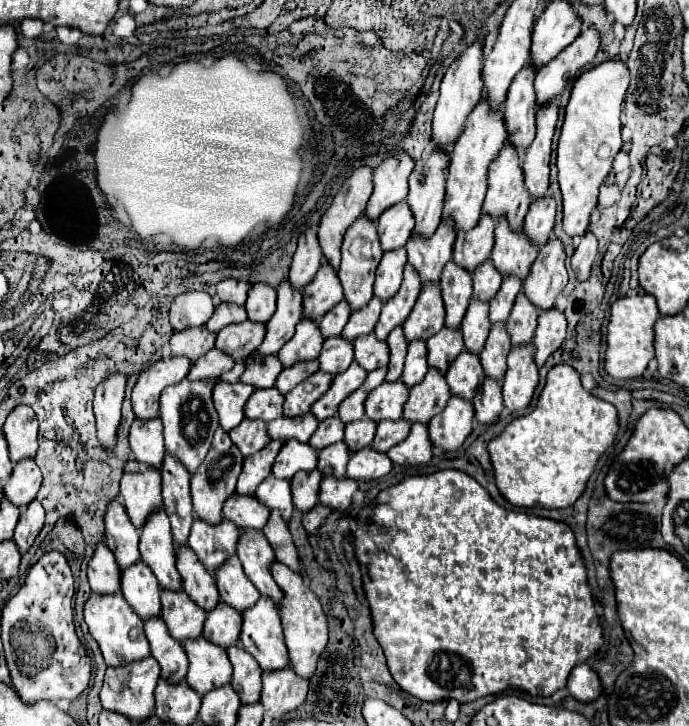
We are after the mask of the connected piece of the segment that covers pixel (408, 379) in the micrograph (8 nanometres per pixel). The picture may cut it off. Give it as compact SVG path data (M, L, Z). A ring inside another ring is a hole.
M409 341L409 353L405 359L405 369L401 375L401 381L405 381L407 387L417 385L425 373L427 373L427 345L425 341Z

